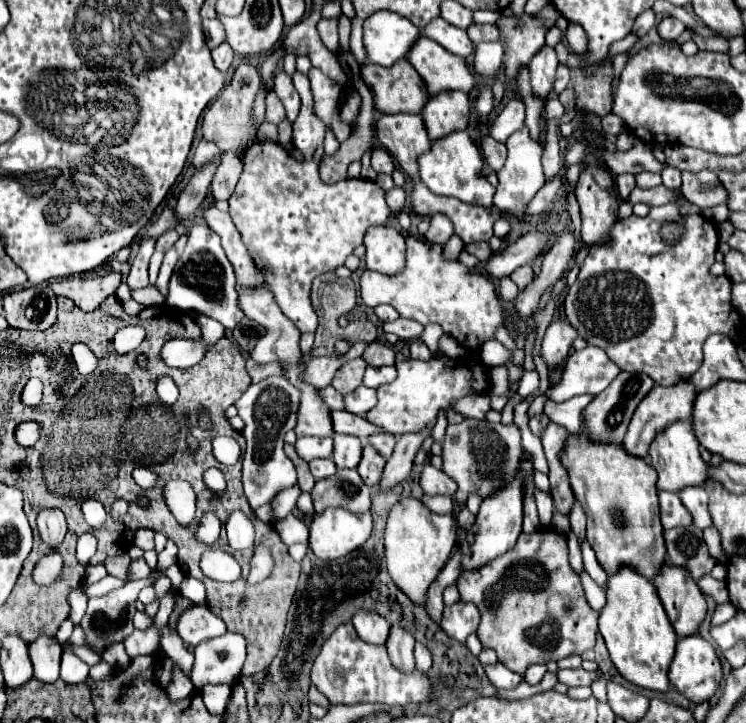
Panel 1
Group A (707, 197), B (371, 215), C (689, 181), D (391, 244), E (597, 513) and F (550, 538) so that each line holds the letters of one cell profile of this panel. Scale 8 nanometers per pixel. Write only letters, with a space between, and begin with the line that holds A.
A C
B
D
E
F

